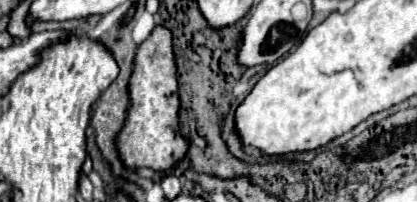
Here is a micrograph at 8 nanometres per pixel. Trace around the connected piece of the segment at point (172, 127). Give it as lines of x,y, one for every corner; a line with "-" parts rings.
156,25
150,37
138,45
132,75
128,81
128,115
116,137
116,151
130,169
154,169
168,171
188,151
186,141
178,135
178,83
172,55
172,35
166,27

